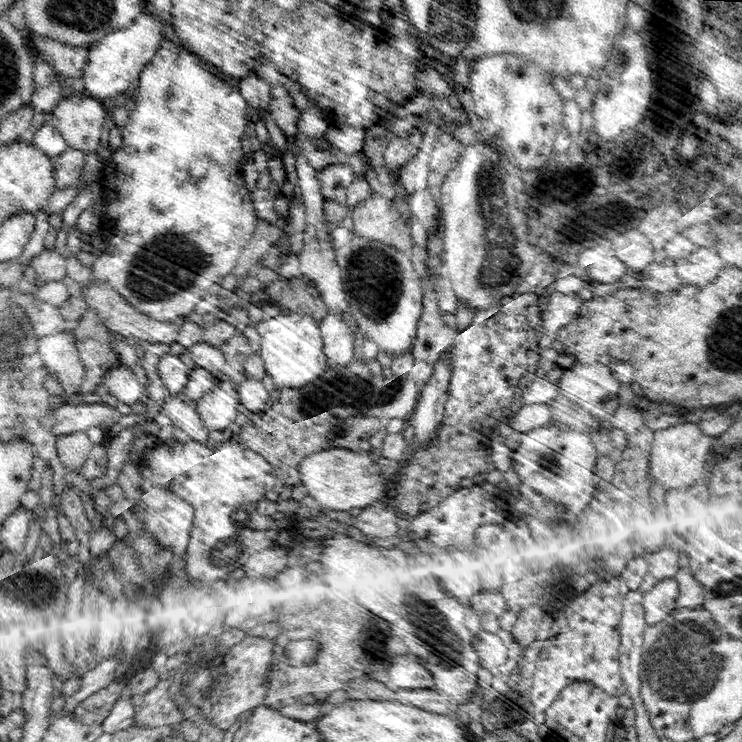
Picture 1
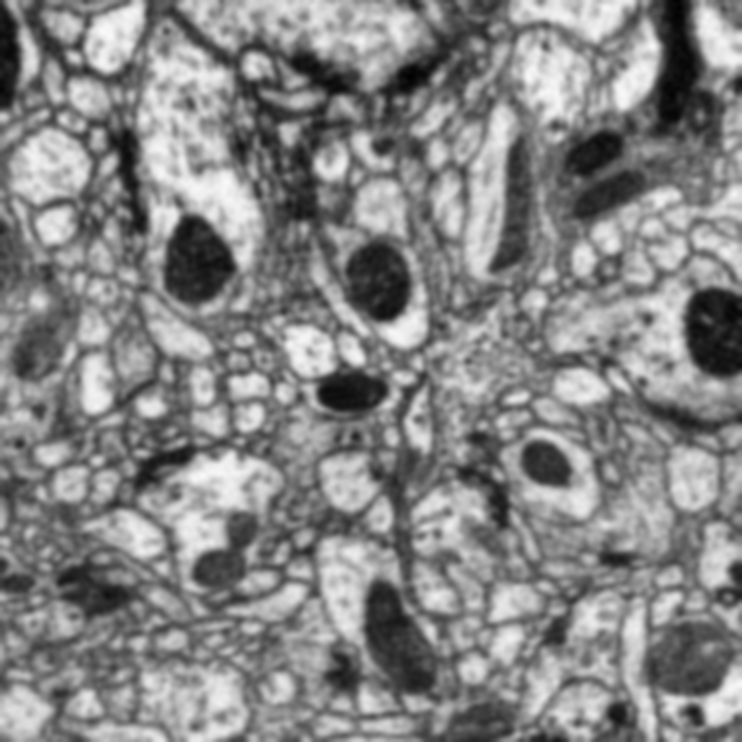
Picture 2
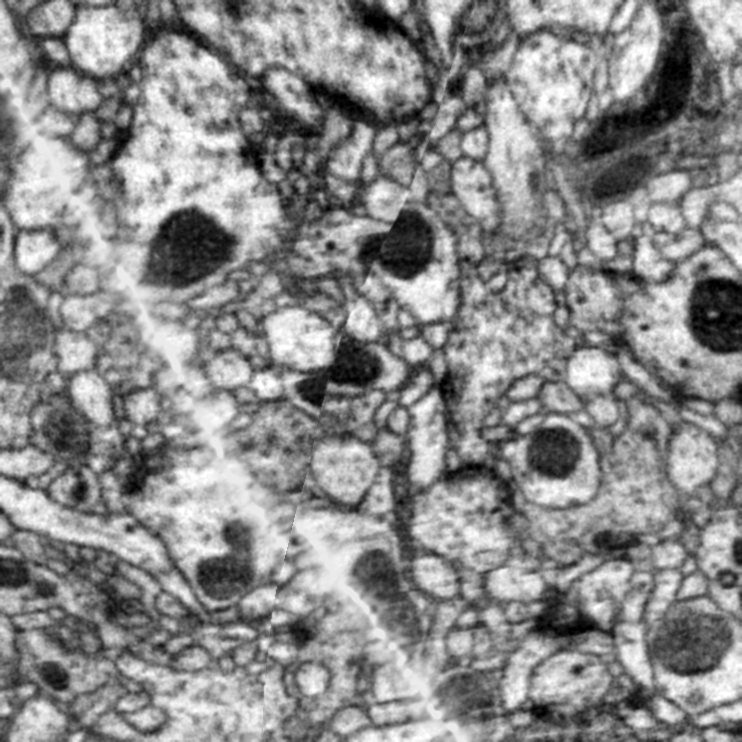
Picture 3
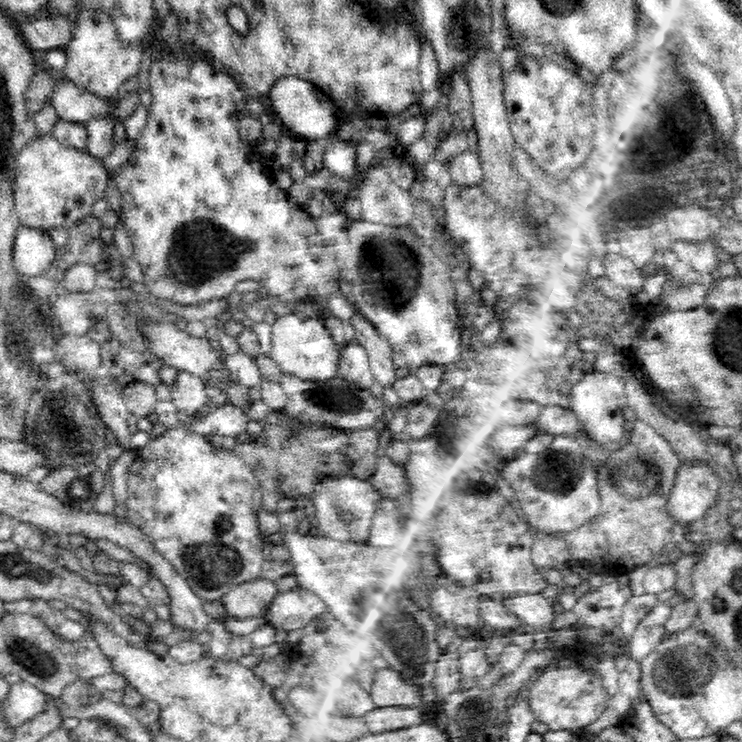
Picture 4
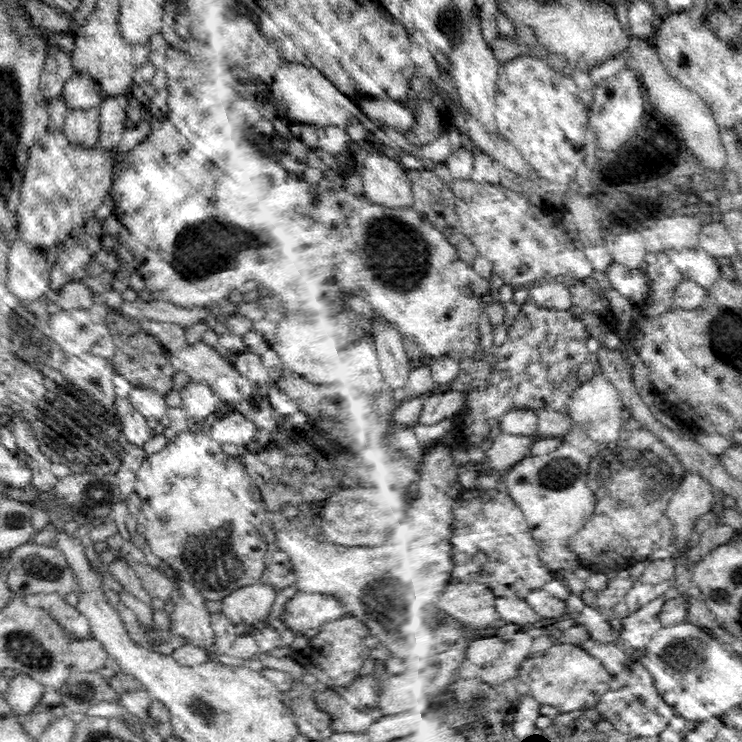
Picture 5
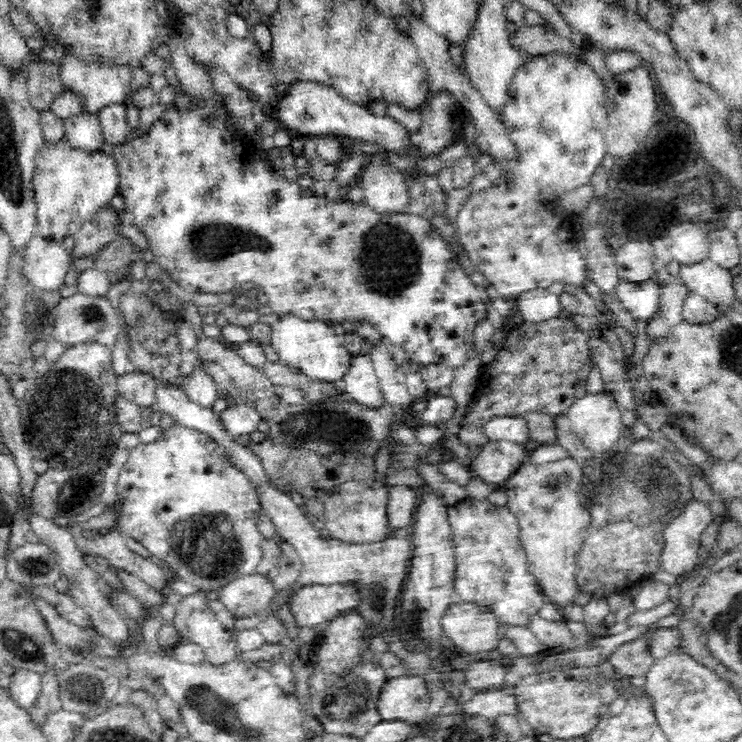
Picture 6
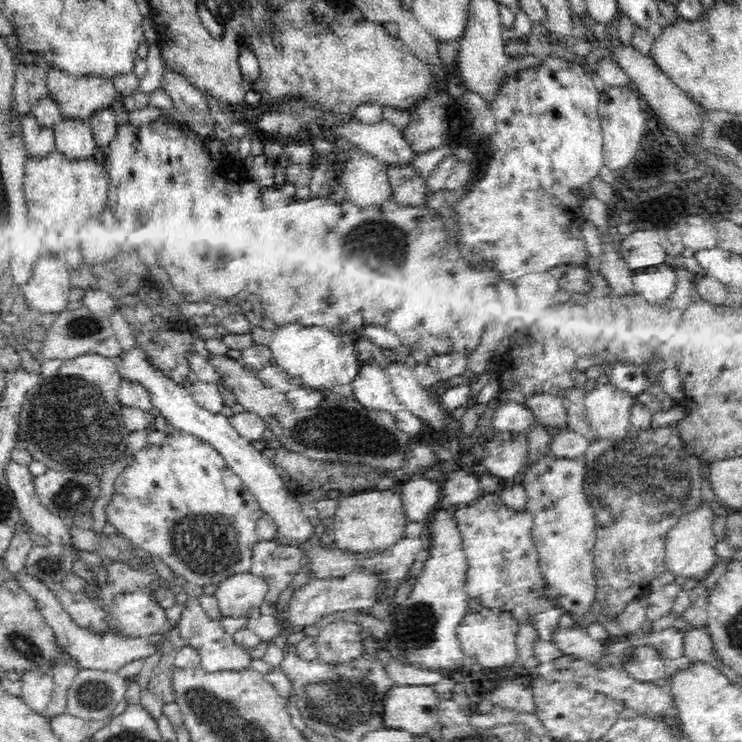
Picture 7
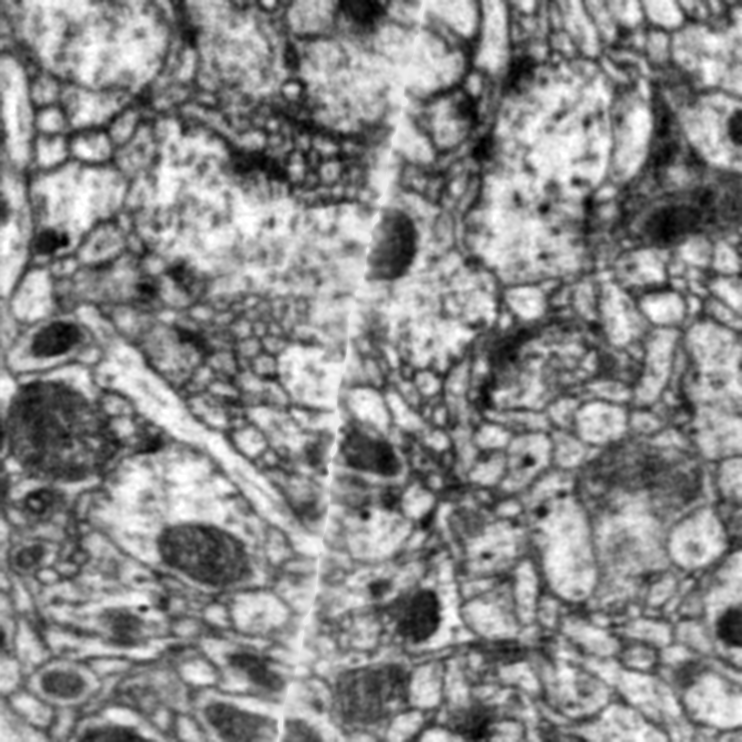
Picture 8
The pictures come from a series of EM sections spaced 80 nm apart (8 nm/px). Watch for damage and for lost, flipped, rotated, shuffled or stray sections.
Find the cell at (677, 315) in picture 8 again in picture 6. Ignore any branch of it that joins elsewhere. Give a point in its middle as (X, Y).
(642, 299)

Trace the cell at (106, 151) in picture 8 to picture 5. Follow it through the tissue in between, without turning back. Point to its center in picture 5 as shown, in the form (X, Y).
(85, 128)

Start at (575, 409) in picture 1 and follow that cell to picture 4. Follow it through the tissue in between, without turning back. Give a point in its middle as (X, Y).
(558, 422)

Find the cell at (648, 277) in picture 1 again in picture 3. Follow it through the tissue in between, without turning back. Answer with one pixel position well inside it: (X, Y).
(646, 262)

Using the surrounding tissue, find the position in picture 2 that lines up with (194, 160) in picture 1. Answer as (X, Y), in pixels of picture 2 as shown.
(196, 140)

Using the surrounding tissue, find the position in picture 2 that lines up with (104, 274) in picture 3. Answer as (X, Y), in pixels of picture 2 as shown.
(119, 261)

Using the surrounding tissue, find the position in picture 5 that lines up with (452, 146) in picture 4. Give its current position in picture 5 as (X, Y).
(448, 137)

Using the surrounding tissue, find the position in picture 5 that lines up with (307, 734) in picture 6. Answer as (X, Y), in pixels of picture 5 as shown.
(307, 739)

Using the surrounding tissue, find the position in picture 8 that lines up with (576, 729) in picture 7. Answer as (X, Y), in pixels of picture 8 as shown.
(570, 705)

